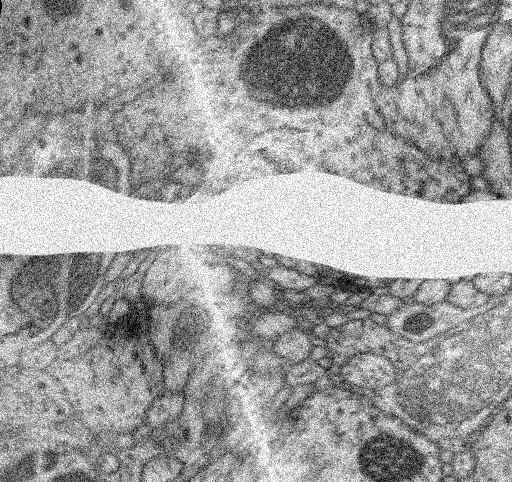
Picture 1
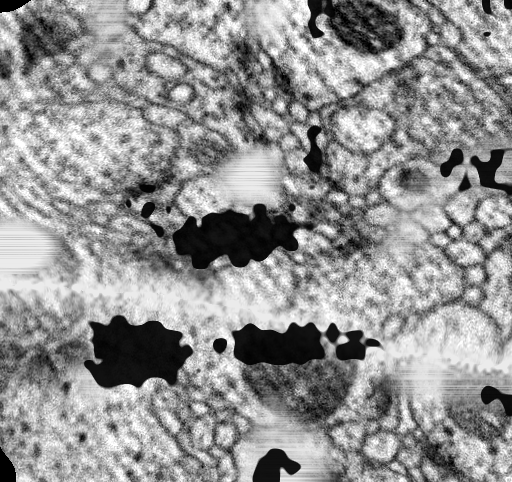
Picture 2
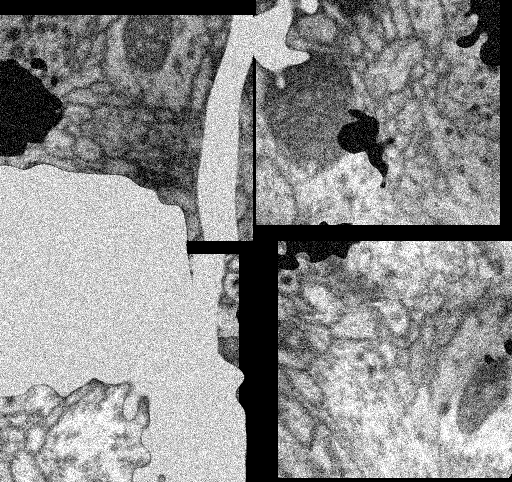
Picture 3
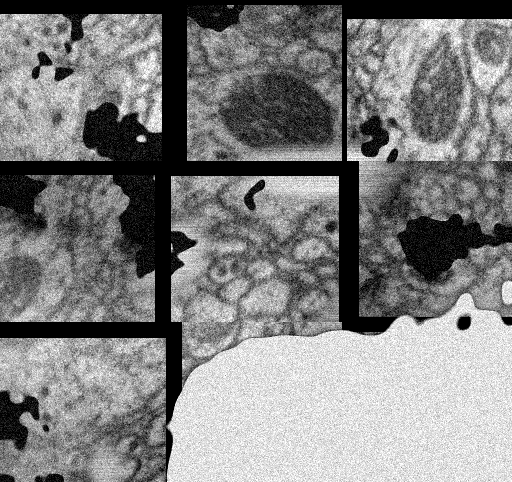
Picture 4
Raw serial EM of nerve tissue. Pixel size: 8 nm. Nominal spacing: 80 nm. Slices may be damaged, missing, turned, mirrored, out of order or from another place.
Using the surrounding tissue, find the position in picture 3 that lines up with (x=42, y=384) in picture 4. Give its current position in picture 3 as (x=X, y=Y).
(x=419, y=457)

